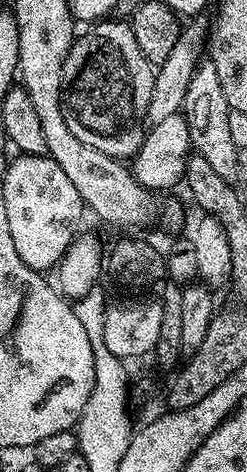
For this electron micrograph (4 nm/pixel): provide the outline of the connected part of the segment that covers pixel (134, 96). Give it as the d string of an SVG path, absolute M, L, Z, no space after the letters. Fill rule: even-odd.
M102 19L96 22L92 27L86 28L89 30L82 37L80 34L74 40L61 72L61 106L63 119L67 119L67 127L71 127L71 132L77 139L91 143L91 147L112 157L132 159L145 141L145 124L149 116L155 66L147 59L147 55L143 55L143 51L139 51L132 24L125 19L113 20Z

